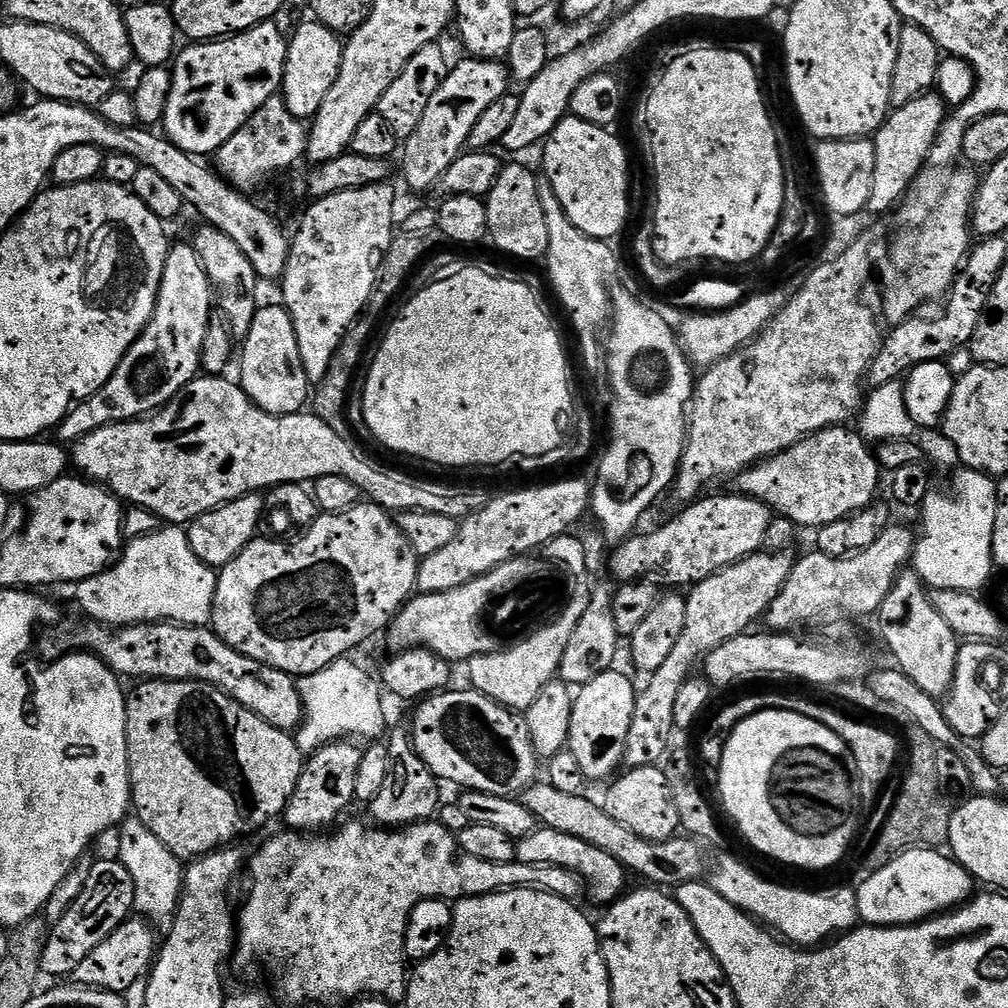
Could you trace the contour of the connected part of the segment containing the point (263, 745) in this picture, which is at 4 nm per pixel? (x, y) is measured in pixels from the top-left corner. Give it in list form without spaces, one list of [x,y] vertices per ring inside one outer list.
[[[150,680],[137,684],[140,685],[133,692],[129,691],[126,696],[128,701],[126,706],[128,773],[132,783],[132,808],[135,819],[141,820],[146,826],[146,830],[150,830],[150,834],[154,834],[154,838],[158,838],[158,842],[162,842],[162,846],[166,846],[166,850],[173,852],[182,862],[191,862],[231,845],[239,836],[248,836],[251,832],[266,827],[275,816],[276,819],[283,817],[284,808],[294,794],[294,786],[298,786],[298,778],[306,763],[306,754],[297,746],[293,733],[283,732],[270,726],[270,722],[266,722],[262,718],[258,718],[258,714],[246,710],[246,706],[242,706],[213,684],[197,680]]]

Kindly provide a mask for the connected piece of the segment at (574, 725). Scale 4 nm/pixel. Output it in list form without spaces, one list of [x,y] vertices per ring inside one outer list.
[[[609,670],[596,676],[575,693],[572,701],[567,751],[578,758],[582,774],[586,774],[592,782],[607,781],[621,771],[626,734],[630,734],[630,718],[634,718],[637,685],[632,685],[622,673],[616,671]]]

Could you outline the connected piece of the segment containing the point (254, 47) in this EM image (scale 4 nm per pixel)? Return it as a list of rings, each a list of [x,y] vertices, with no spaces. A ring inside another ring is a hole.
[[[265,22],[234,36],[181,47],[170,68],[172,85],[162,121],[163,135],[194,157],[211,157],[266,98],[281,91],[288,41],[276,22]]]

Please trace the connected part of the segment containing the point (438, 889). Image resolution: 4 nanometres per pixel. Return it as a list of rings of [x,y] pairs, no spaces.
[[[352,820],[349,824],[341,823],[339,827],[335,830],[337,832],[329,831],[327,834],[305,834],[303,832],[298,832],[295,830],[283,830],[277,836],[272,836],[260,849],[257,850],[253,856],[250,856],[250,859],[246,864],[246,876],[248,872],[248,897],[244,900],[244,905],[241,906],[240,912],[238,908],[238,956],[245,960],[246,963],[252,964],[255,960],[261,960],[264,964],[272,964],[272,968],[276,971],[276,984],[280,987],[280,992],[289,1000],[292,1004],[300,1004],[304,999],[308,1000],[349,1000],[349,1002],[355,1001],[357,998],[379,998],[381,1000],[391,1000],[393,1002],[403,1001],[406,996],[406,968],[404,972],[404,964],[406,965],[406,957],[404,955],[404,939],[406,938],[406,930],[408,920],[411,918],[412,912],[415,910],[415,907],[418,906],[423,900],[442,900],[447,902],[455,902],[458,900],[463,900],[470,896],[488,896],[492,892],[503,892],[509,888],[536,888],[539,892],[549,892],[554,894],[558,898],[563,900],[575,901],[577,899],[576,895],[581,895],[582,884],[578,879],[575,872],[569,872],[567,868],[555,868],[549,864],[495,864],[494,862],[482,862],[482,858],[474,858],[471,854],[466,854],[463,850],[458,847],[457,837],[450,830],[446,830],[439,822],[421,822],[418,824],[409,824],[407,826],[401,827],[399,830],[385,830],[380,826],[371,826],[372,828],[367,828],[360,820]]]

